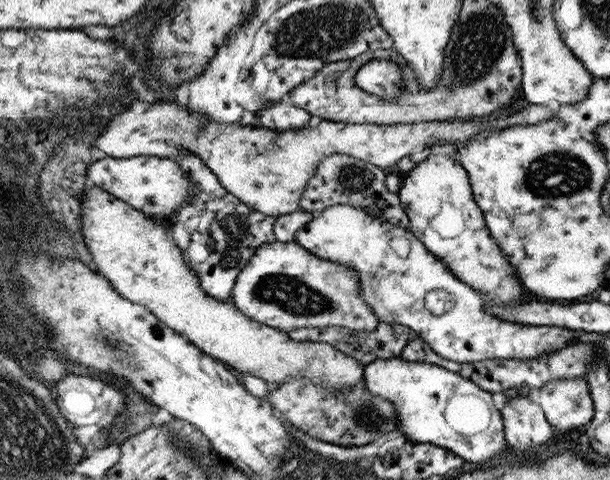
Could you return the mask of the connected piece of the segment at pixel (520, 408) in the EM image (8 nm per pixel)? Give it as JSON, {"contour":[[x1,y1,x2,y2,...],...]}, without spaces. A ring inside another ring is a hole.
{"contour":[[526,396,508,398,499,410,503,425,503,438,506,444,516,451,534,451,538,445,548,443,552,437,552,426,544,418,542,409,530,402]]}

